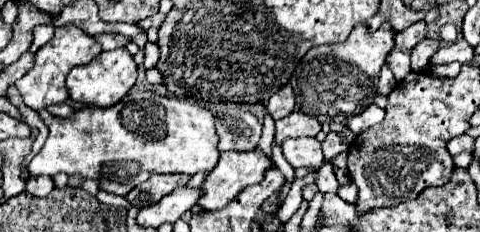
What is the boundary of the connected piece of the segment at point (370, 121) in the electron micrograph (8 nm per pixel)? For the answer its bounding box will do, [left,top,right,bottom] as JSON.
[349,105,385,133]

